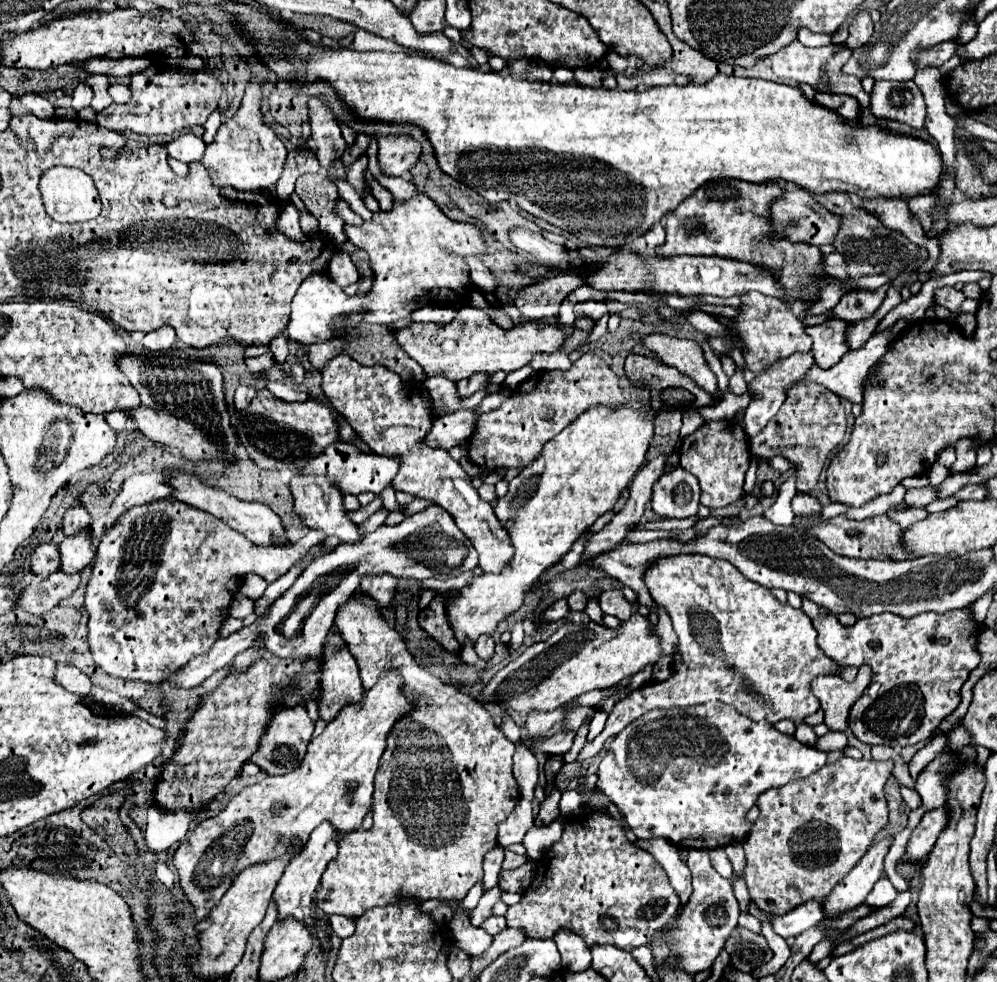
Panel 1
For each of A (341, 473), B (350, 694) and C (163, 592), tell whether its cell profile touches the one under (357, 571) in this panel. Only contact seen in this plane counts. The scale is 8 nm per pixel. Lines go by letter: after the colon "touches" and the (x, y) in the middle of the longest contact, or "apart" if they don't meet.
A: apart
B: touches (324, 641)
C: touches (185, 664)

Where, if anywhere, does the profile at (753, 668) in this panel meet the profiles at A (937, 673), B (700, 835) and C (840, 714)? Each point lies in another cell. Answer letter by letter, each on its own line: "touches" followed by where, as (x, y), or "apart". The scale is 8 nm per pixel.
A: touches (820, 647)
B: touches (696, 705)
C: touches (830, 674)

